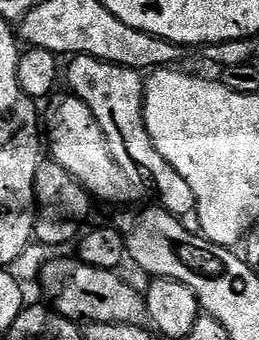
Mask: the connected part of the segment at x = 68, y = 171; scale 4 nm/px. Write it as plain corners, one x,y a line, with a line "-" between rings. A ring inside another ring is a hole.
71,91
63,92
57,92
47,102
47,105
49,104
48,114
45,117
43,114
42,117
43,124
46,126
47,144
48,141
52,144
52,155
61,166
44,163
41,164
39,173
36,174
38,212
34,237
39,244
55,247
62,247
67,241
73,240
72,242
75,242
78,234
81,232
80,224
88,217
88,193
80,185
85,185
100,201
128,201
133,193
124,173
118,167
116,160
113,159
110,147
104,141
102,127
98,123
96,116
90,111
90,107
84,100
77,97
75,93

